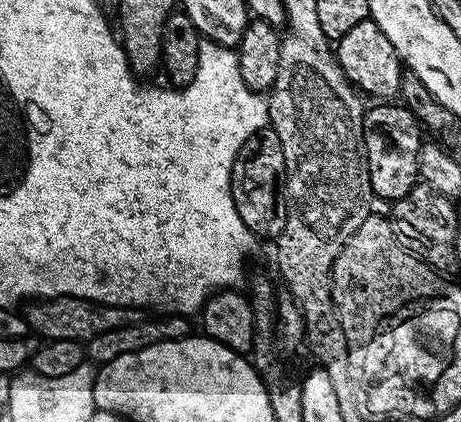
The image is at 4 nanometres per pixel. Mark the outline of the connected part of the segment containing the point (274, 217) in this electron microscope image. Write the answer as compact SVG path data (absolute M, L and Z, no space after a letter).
M268 126L254 132L241 146L231 171L231 193L237 206L237 214L241 214L241 222L249 226L256 237L271 236L277 238L287 221L281 214L280 195L281 179L285 173L285 150L281 150L281 138L277 138L274 128Z

